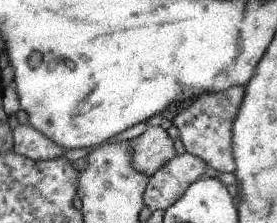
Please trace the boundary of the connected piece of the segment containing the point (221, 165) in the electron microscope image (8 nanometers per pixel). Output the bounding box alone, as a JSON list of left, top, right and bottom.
[170,87,244,174]

